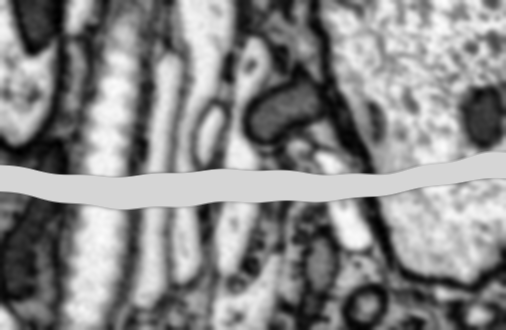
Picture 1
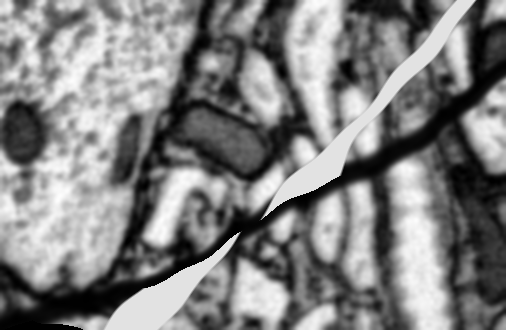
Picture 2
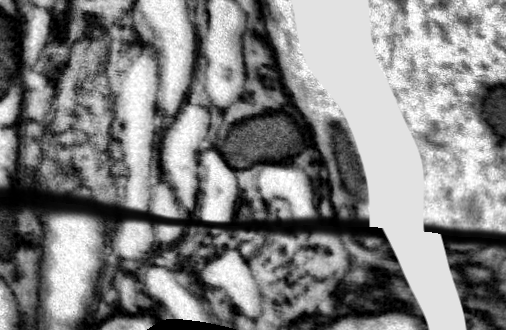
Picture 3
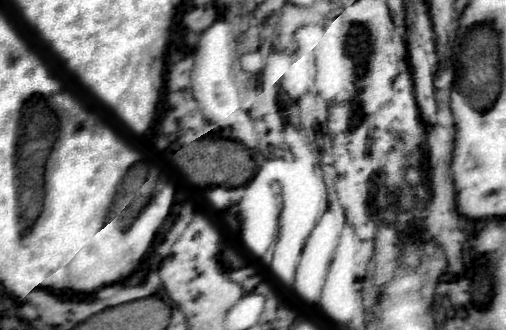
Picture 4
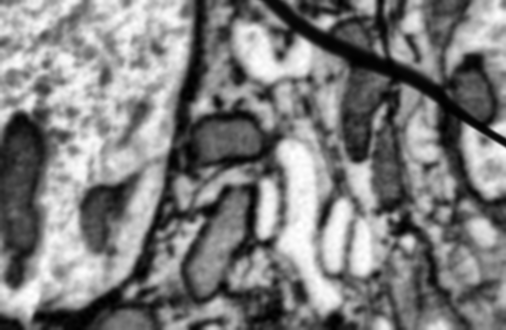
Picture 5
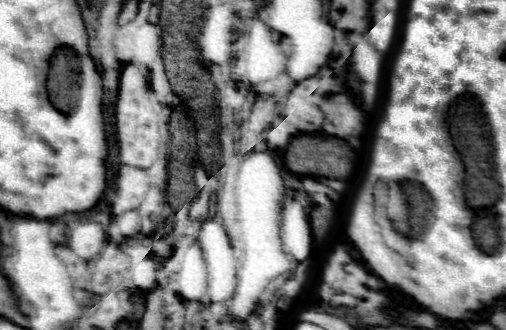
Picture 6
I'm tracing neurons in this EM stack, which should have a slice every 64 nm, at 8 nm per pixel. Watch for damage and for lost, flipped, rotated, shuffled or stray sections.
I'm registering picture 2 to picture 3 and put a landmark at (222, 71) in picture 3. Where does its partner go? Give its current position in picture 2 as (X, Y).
(253, 80)

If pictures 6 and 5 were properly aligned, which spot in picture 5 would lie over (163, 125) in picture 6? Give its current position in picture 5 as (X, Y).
(399, 126)

